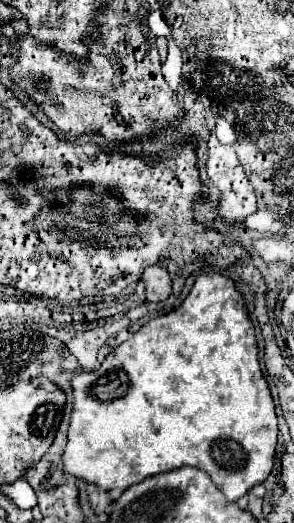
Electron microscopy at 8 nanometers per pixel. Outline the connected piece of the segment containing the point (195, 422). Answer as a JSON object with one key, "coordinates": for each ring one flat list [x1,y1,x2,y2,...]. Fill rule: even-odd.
{"coordinates":[[201,273,191,289,191,293,185,297,185,301,161,315,155,317,151,321,147,321,131,339,127,339,125,343,117,345,101,363,101,367,97,371,91,373,81,373,73,379,73,393,75,393,75,405,73,405,73,413,71,413,71,423,69,423,69,441,67,441,67,449,63,453,63,463,65,463,65,473,71,473,75,477,85,479,87,483,93,483,105,491,109,489,127,489,139,481,143,481,149,475,157,475,157,473,167,473,179,467,201,467,205,469,213,483,225,493,227,501,237,501,239,497,243,497,253,485,263,483,271,469,273,469,273,457,275,457,275,445,277,445,277,415,275,415,275,405,273,405,273,397,271,391,267,387,267,381,263,379,261,367,259,367,259,347,257,347,257,337,255,337,255,329,253,323,249,319,247,313,247,303,243,299,243,295,237,291,233,279,221,275,221,273]]}

